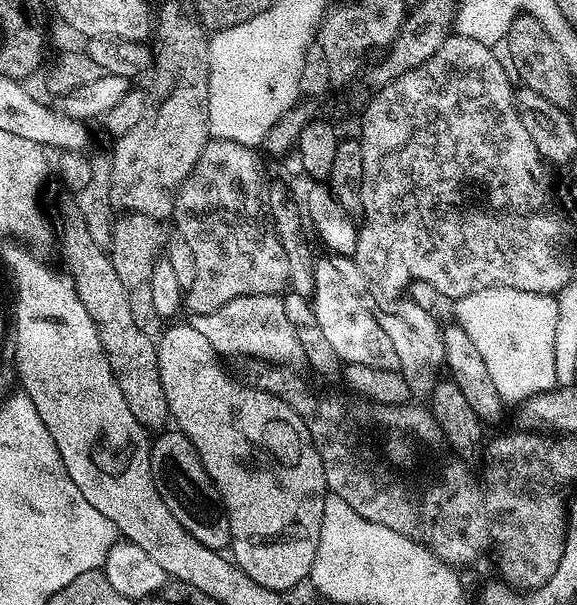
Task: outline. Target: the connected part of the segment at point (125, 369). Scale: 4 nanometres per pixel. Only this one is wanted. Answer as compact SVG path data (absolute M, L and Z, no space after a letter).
M139 328L136 330L116 330L100 338L100 346L104 346L104 354L108 358L110 368L114 371L116 382L124 394L124 402L138 423L146 430L162 430L170 420L168 402L164 394L164 386L158 373L158 350L155 341Z

